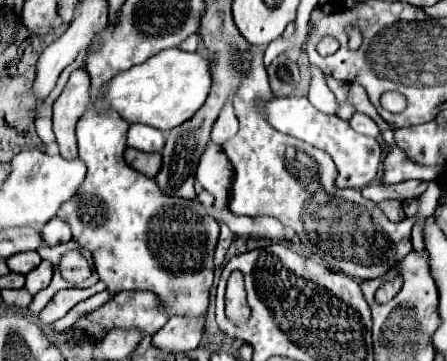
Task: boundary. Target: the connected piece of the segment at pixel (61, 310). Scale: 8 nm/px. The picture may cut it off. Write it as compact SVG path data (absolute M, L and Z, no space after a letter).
M96 282L94 286L90 288L66 288L66 290L60 290L54 294L54 298L46 304L46 308L40 312L38 316L38 324L44 326L44 324L52 324L56 322L58 318L66 316L70 308L74 308L78 302L82 300L88 300L90 296L94 296L96 292L102 292L104 290L104 284L102 282Z

